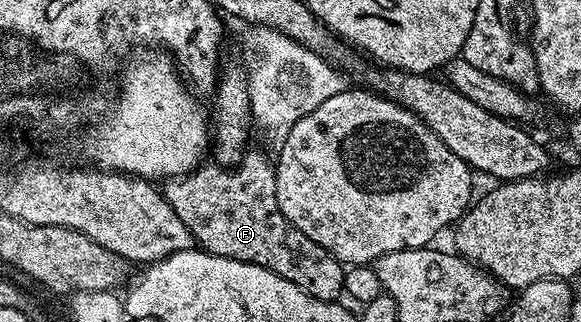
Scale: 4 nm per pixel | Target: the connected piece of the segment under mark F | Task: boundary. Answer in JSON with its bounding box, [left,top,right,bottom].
[163,150,346,301]

